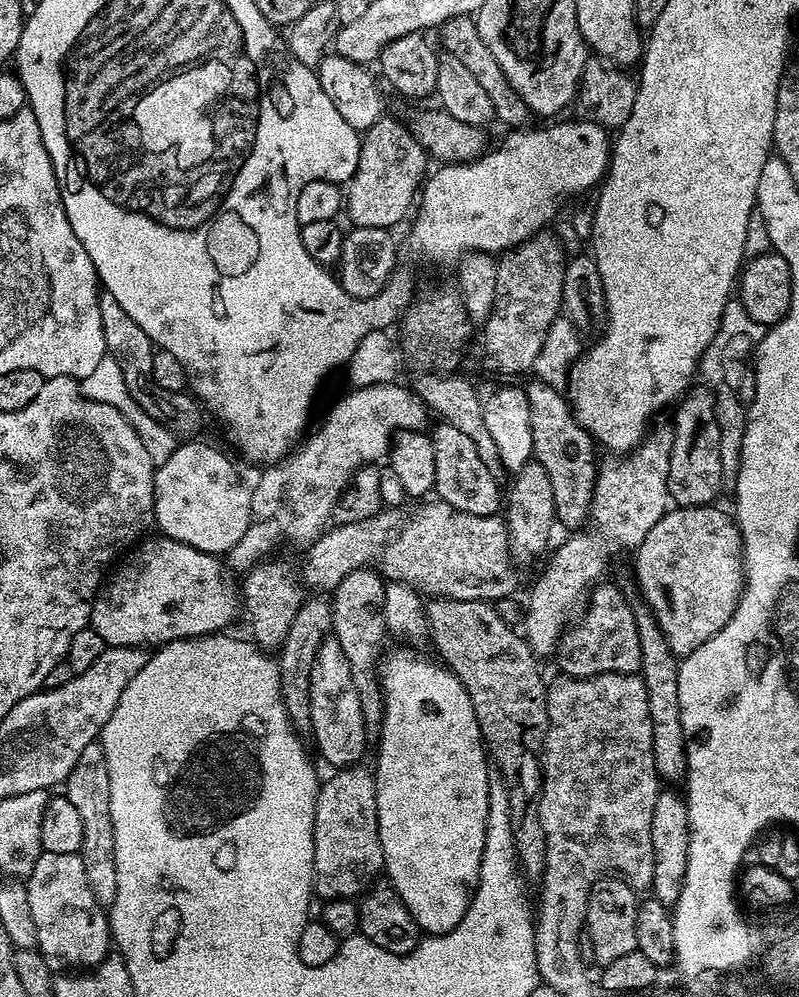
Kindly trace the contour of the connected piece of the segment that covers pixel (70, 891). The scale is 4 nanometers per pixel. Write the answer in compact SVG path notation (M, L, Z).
M41 851L26 883L28 909L34 918L34 930L38 930L36 948L45 960L69 964L72 970L87 970L106 959L110 954L108 912L94 898L79 854Z

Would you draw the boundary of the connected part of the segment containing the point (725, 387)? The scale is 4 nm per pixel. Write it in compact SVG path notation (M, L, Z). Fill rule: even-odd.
M738 298L728 300L719 324L719 332L705 350L698 369L701 378L703 376L706 380L704 382L715 394L716 405L720 403L720 396L732 396L732 400L753 401L756 375L751 360L766 332L767 327L754 321Z

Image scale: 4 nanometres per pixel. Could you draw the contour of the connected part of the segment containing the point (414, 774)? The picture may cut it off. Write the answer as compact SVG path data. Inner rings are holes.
M400 647L404 648L396 648L392 653L389 651L381 659L378 669L380 689L384 692L384 717L378 737L380 753L376 756L376 768L374 767L380 845L384 851L384 872L386 876L389 876L387 879L390 881L391 887L395 888L396 893L402 898L402 902L406 902L406 910L410 910L410 914L414 918L414 922L420 927L421 933L441 936L450 930L454 930L454 926L458 926L458 922L462 922L462 914L466 914L466 910L472 901L475 886L480 880L480 863L486 842L486 814L488 813L488 795L490 794L490 786L488 785L490 757L484 746L484 738L480 733L474 706L471 704L466 688L458 677L443 663L437 662L435 659L433 659L434 661L427 660L426 657L411 652L408 649L411 647Z

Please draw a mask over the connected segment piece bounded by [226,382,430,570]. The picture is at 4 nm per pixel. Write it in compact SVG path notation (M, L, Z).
M400 382L348 390L348 393L325 414L324 421L316 429L313 427L283 460L265 467L261 471L264 473L261 474L260 481L251 485L252 521L246 534L226 553L227 567L232 570L247 570L271 557L275 553L272 551L283 544L309 546L315 543L321 533L329 527L332 508L340 501L344 487L348 485L355 472L367 464L383 461L391 449L393 436L406 430L421 431L428 416L430 417L429 409L421 402L420 397L411 387L404 385L403 388Z

